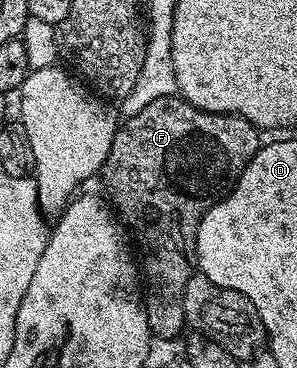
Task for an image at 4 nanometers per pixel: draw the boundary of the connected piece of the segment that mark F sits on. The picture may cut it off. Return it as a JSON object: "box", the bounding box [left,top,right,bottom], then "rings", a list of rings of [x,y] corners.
{"box":[101,94,260,340],"rings":[[[178,94],[149,102],[145,110],[126,117],[116,127],[111,149],[101,169],[101,177],[107,187],[106,195],[117,209],[122,223],[129,229],[141,261],[141,276],[145,281],[143,306],[147,309],[152,337],[173,340],[185,328],[187,319],[183,299],[189,278],[197,272],[195,243],[201,218],[231,191],[247,163],[259,153],[259,136],[260,129],[245,118],[228,112],[203,112]]]}

